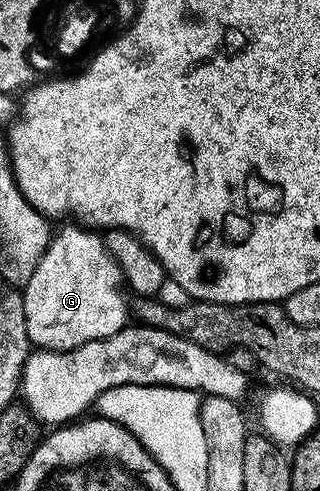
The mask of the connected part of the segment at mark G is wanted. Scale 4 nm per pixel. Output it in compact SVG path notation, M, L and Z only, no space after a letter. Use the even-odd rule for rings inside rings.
M84 225L69 226L73 227L65 227L61 232L58 230L56 234L52 236L50 243L46 247L46 251L43 253L38 263L38 268L35 269L35 273L31 276L31 281L23 288L27 337L34 348L43 351L70 351L79 345L87 345L87 341L99 341L103 337L111 337L111 333L119 333L119 329L123 329L127 326L131 319L131 303L128 298L125 300L126 292L123 290L121 270L115 261L115 257L111 257L111 253L106 249L104 238L102 238L96 230L90 229Z

